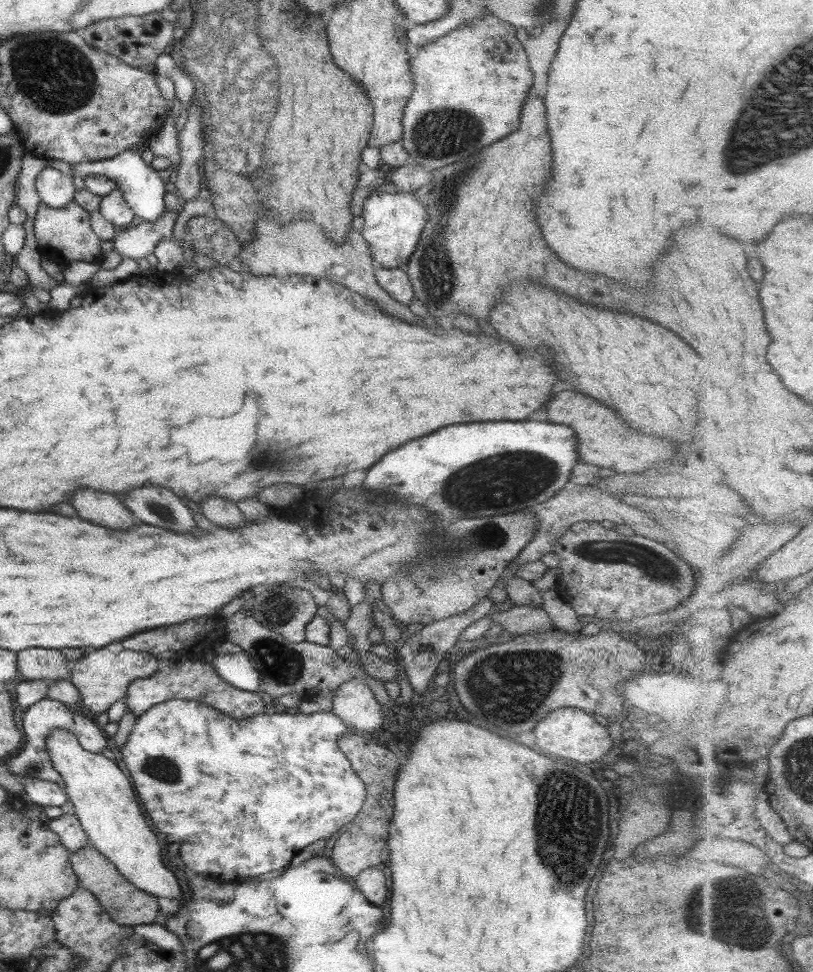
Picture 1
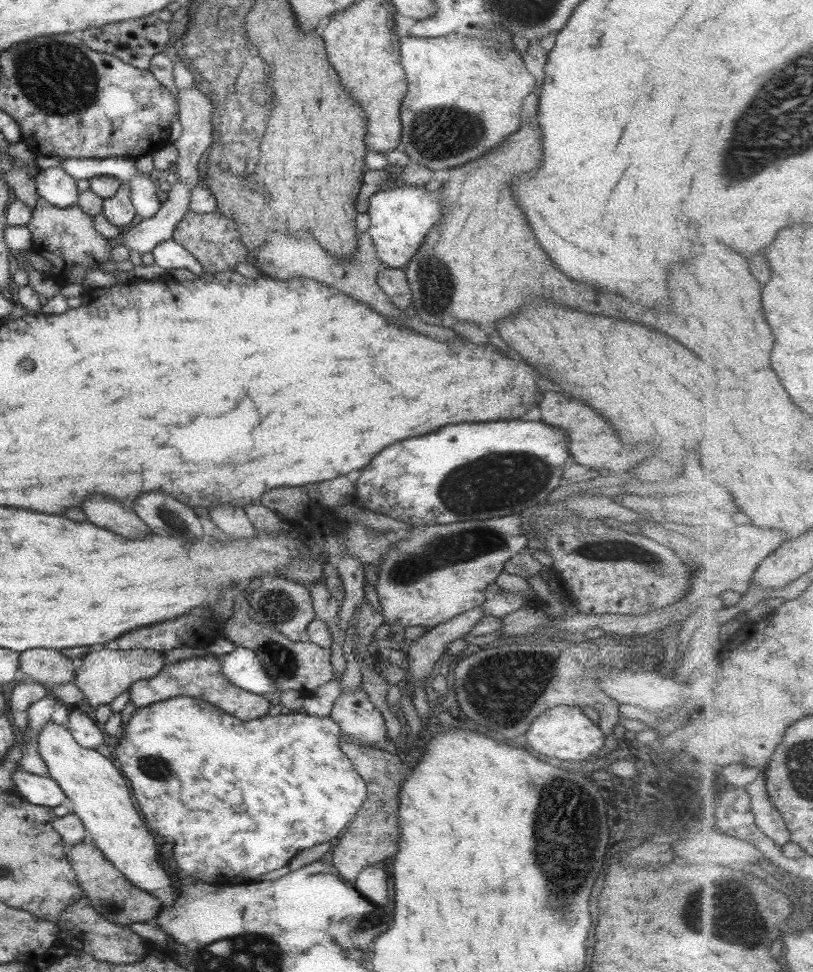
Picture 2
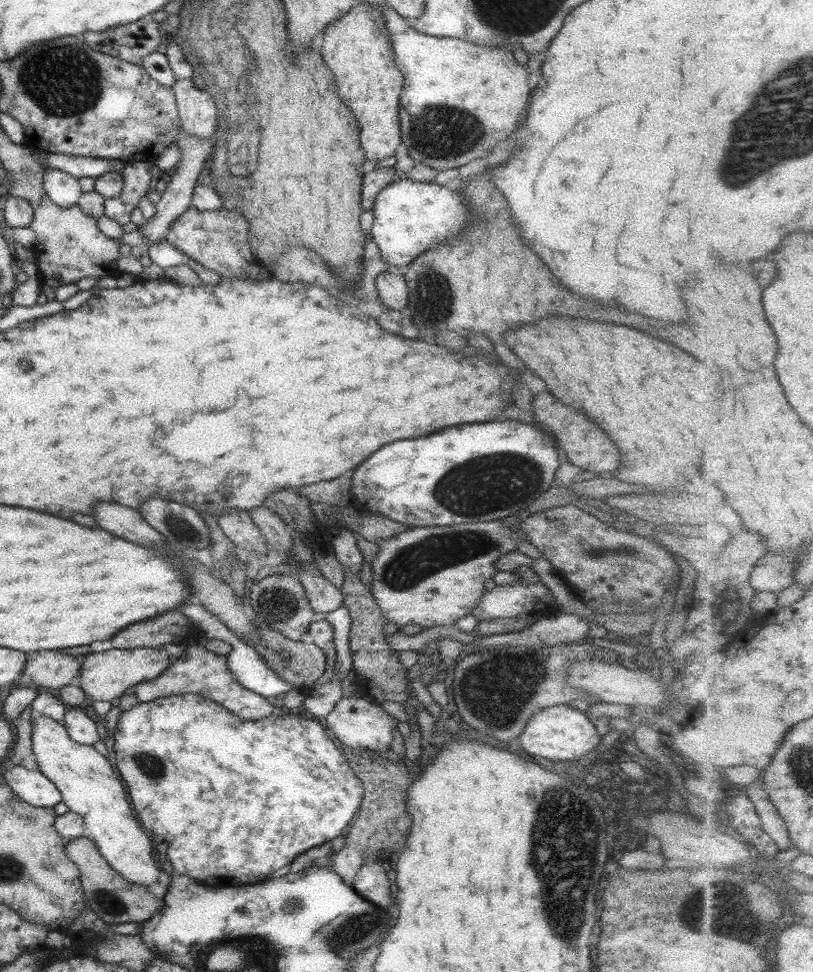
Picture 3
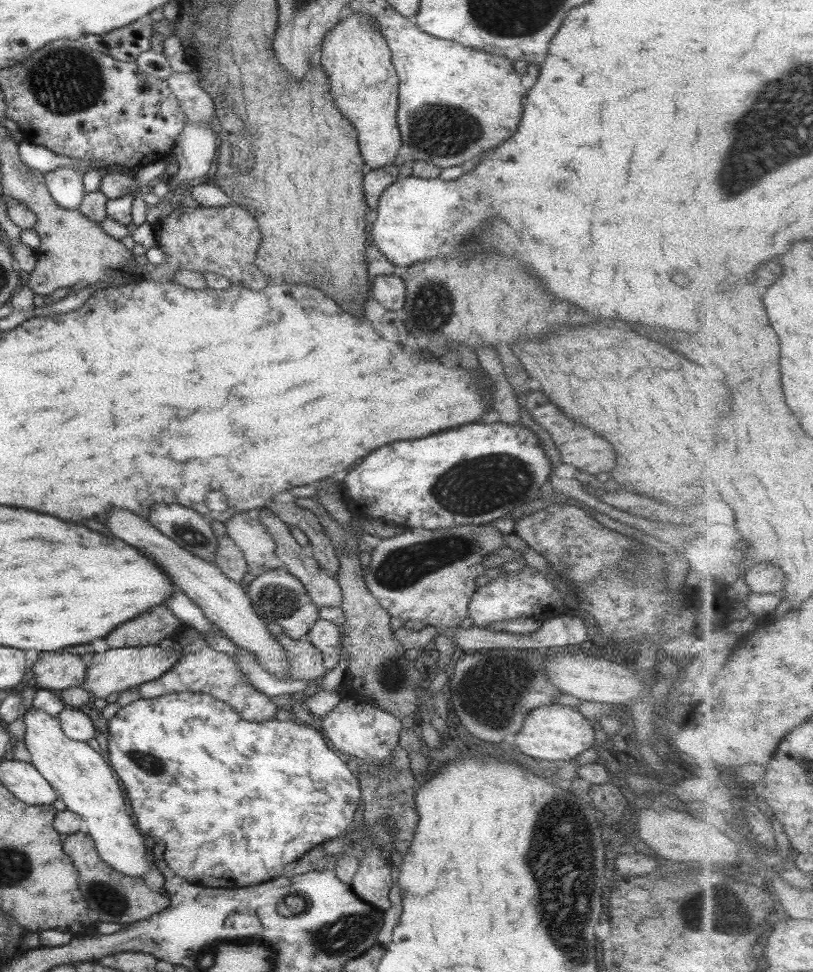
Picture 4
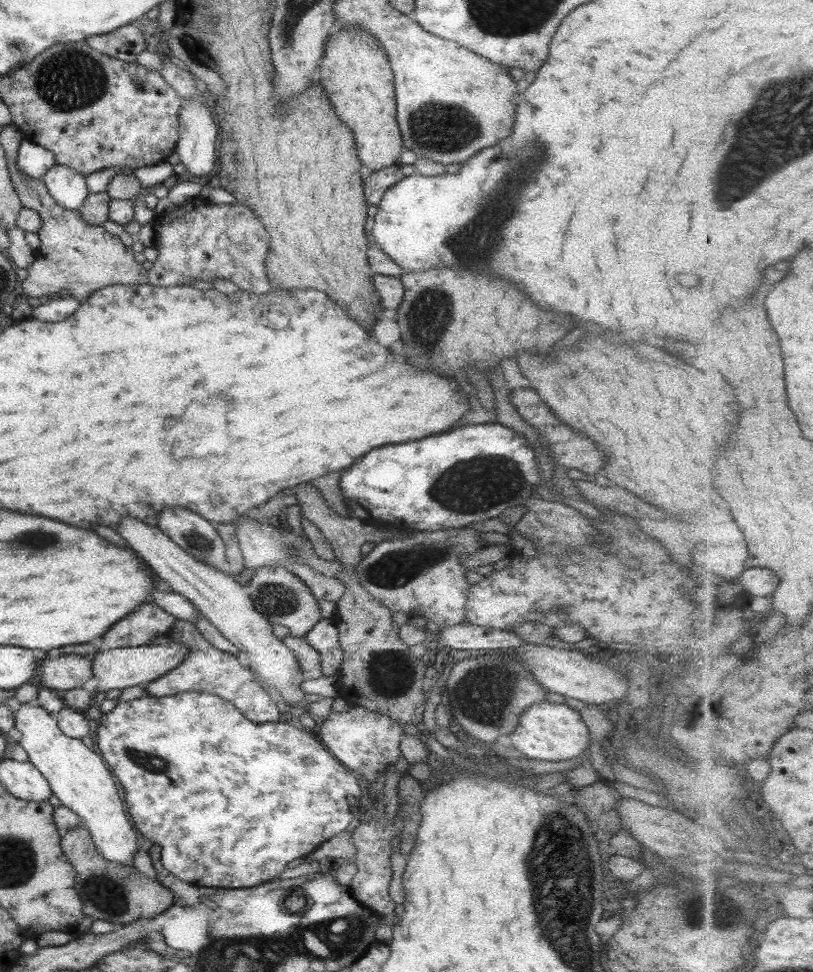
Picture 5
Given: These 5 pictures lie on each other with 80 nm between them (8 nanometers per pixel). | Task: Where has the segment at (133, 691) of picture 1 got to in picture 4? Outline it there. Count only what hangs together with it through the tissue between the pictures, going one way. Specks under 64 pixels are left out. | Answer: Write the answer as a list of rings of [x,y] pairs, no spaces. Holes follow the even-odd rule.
[[[184,626],[177,632],[175,638],[187,638],[183,642],[185,658],[180,659],[167,671],[155,680],[139,685],[141,699],[157,698],[163,694],[194,692],[208,694],[217,700],[226,702],[237,714],[247,722],[263,722],[278,717],[275,704],[268,696],[261,694],[248,683],[248,678],[238,669],[232,655],[215,652],[212,648],[199,642],[203,635],[195,632],[195,629]]]

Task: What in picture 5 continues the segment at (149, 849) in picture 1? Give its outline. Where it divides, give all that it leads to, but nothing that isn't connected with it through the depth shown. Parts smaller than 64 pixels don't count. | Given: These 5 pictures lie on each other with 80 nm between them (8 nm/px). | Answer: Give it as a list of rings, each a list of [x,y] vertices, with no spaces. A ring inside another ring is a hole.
[[[19,703],[19,708],[12,711],[15,728],[19,731],[20,738],[16,744],[27,754],[27,760],[40,772],[41,776],[48,782],[51,795],[55,796],[61,803],[60,806],[71,810],[82,818],[81,826],[88,831],[94,847],[98,853],[108,861],[122,865],[131,865],[131,854],[136,851],[139,845],[139,836],[133,830],[129,816],[125,815],[123,802],[119,798],[115,780],[109,767],[105,765],[103,759],[90,748],[85,747],[79,739],[69,738],[58,729],[56,715],[48,713],[44,708],[34,703]]]

